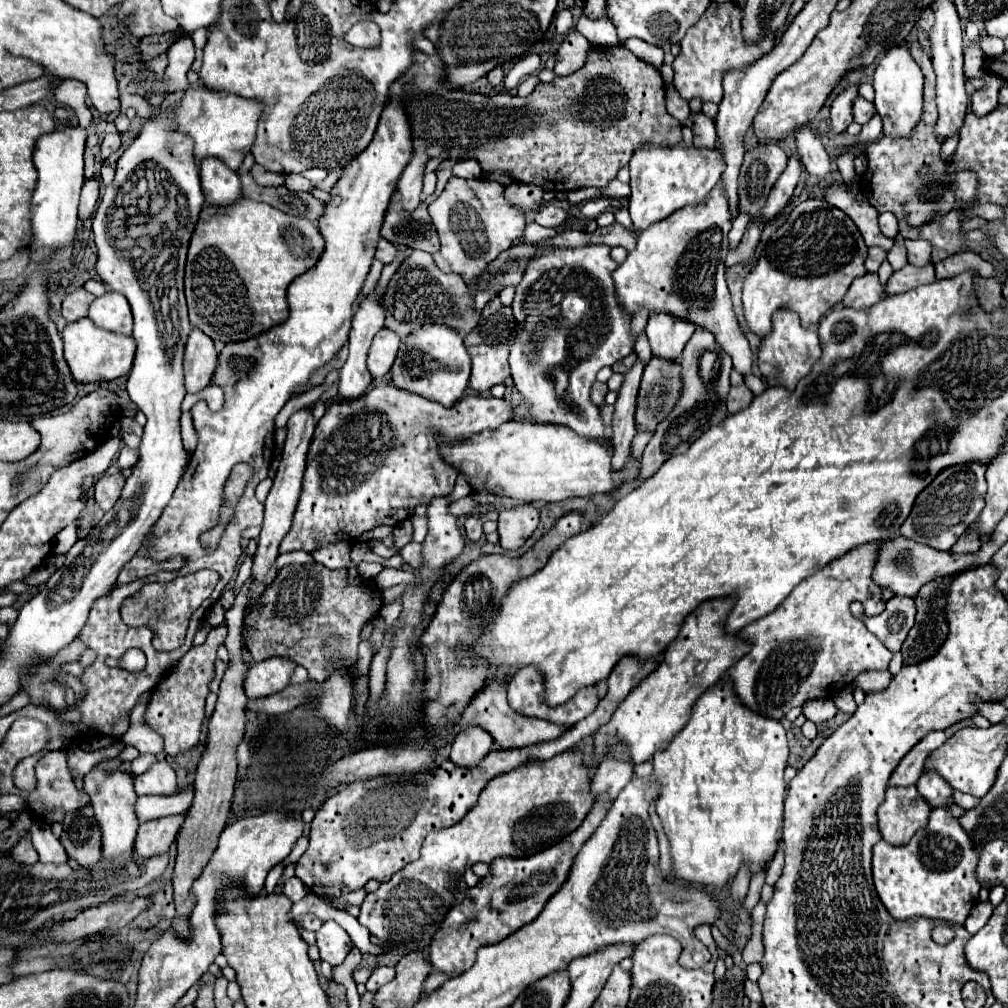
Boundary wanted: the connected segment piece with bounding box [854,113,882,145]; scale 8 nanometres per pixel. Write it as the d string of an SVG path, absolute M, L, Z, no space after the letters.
M876 113L876 115L874 115L874 121L864 123L862 133L860 133L858 137L854 137L854 139L856 139L854 143L864 145L864 143L868 143L868 141L874 141L874 139L880 137L880 135L882 135L882 119L880 119L880 115Z

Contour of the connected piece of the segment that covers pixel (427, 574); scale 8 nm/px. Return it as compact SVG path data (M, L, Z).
M434 497L428 505L428 535L422 545L426 565L422 571L416 571L422 583L426 583L436 569L450 565L464 549L458 517L448 513L448 505L448 497Z

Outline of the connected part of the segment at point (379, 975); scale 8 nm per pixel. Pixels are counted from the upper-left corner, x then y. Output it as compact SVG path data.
M376 967L376 969L374 969L374 973L370 975L368 983L366 983L366 989L368 989L368 991L372 991L372 993L376 993L382 985L386 985L388 981L392 981L394 977L396 977L394 967Z

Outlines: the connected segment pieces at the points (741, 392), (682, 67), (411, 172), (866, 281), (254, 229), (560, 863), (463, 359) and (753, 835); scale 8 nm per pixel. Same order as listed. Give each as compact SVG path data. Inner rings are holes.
M746 385L730 387L728 399L726 399L728 413L738 413L738 411L746 409L746 407L752 403L752 399L754 399L754 395L752 395L752 391L750 391Z
M728 1L724 5L714 5L706 9L700 21L682 39L682 51L674 59L674 87L680 95L690 101L692 97L702 97L702 101L720 103L722 101L722 75L732 67L746 67L760 59L774 47L776 35L768 33L758 43L748 43L742 35L742 9Z
M416 153L398 181L398 191L402 195L404 209L408 211L412 211L422 199L422 177L424 177L424 167L428 159L430 157L426 153Z
M866 273L864 277L858 277L852 281L842 303L854 309L868 309L880 301L882 293L884 293L884 287L878 279L878 273Z
M240 199L226 207L204 205L190 239L186 299L190 321L214 341L250 339L288 317L286 289L294 277L312 269L324 251L316 225L266 203Z
M600 795L592 805L590 813L586 815L584 823L574 833L570 833L568 837L564 837L564 841L558 841L552 847L534 853L532 857L494 859L494 863L490 865L490 873L482 877L476 887L470 887L464 901L454 905L446 915L446 919L440 923L428 951L432 967L438 967L440 971L456 977L472 967L472 963L476 961L476 951L480 947L498 943L516 929L532 923L540 915L548 899L566 883L574 857L578 855L582 845L590 839L590 835L598 829L610 805L612 799L608 795Z
M444 325L418 327L400 345L390 377L398 389L428 397L430 401L438 401L444 407L452 407L462 397L470 377L470 355L464 347L462 333Z
M718 681L716 685L712 685L696 703L692 719L688 721L688 725L676 735L672 737L672 741L668 743L668 747L664 751L658 751L654 755L654 779L660 785L660 793L658 793L658 801L656 801L656 813L662 819L664 825L664 833L670 841L670 849L672 849L672 861L674 861L674 871L676 877L686 881L686 883L700 883L706 889L716 889L716 887L724 887L726 883L730 883L730 879L734 879L734 875L740 869L740 863L744 859L750 859L750 871L756 873L764 867L764 863L768 863L774 853L776 853L776 833L778 827L782 823L782 811L784 811L784 769L788 765L788 741L786 741L786 731L782 727L780 721L776 719L768 719L762 717L754 711L750 711L746 705L742 705L742 701L736 697L732 685L728 681Z

